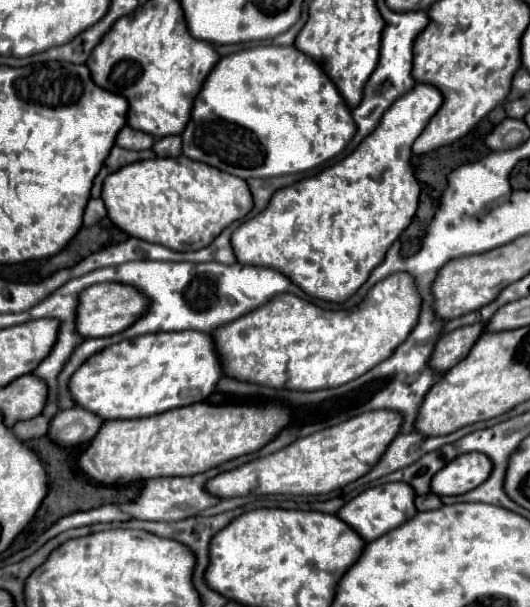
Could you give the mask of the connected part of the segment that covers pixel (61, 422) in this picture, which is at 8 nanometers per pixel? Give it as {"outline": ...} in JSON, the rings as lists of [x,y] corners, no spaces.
{"outline":[[[78,406],[70,410],[60,410],[50,420],[48,438],[58,446],[76,446],[76,444],[88,442],[94,436],[94,432],[98,432],[100,424],[102,424],[102,418]]]}

